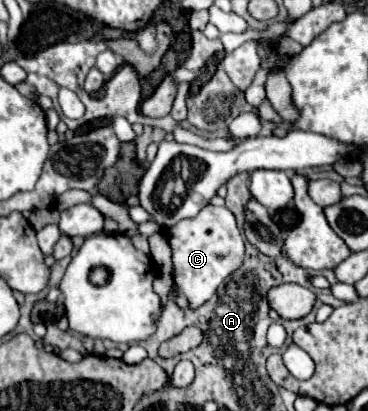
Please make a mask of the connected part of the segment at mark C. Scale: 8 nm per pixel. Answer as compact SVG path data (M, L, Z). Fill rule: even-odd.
M206 205L196 217L182 219L164 229L168 245L172 249L174 285L180 295L188 299L190 309L204 305L216 291L216 287L232 275L234 267L240 267L244 257L244 241L236 225L236 217L226 207Z

